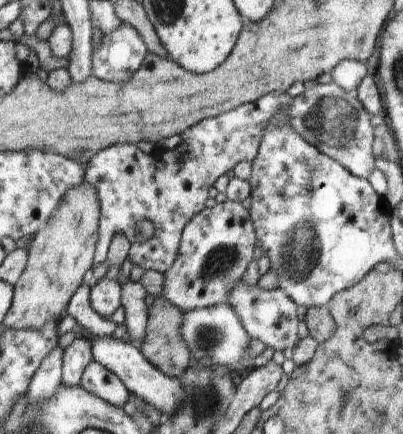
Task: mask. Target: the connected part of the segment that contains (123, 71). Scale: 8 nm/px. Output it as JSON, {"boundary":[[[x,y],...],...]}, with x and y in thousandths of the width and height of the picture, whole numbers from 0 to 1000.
{"boundary":[[[298,53],[231,101],[226,173],[310,191],[347,157],[367,118],[352,81],[323,55]]]}

